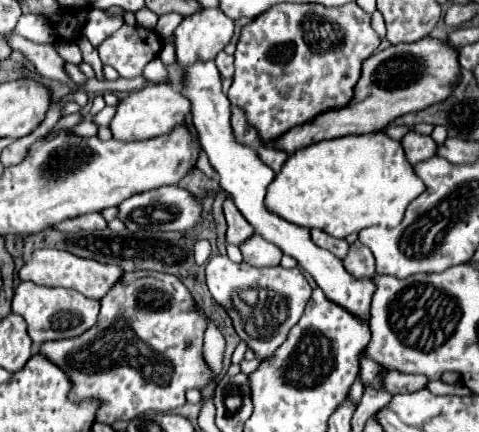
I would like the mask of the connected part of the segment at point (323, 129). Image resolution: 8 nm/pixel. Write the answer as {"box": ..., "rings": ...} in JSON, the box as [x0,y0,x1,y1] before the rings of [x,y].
{"box":[274,36,460,154],"rings":[[[424,36],[410,44],[388,46],[386,50],[376,52],[374,56],[370,56],[370,60],[362,64],[362,76],[358,80],[354,102],[350,102],[346,108],[330,110],[302,126],[292,128],[274,142],[274,148],[292,154],[296,148],[320,140],[342,138],[348,134],[380,132],[398,116],[420,112],[432,104],[444,102],[458,84],[458,78],[460,78],[458,50],[450,46],[446,40]]]}

